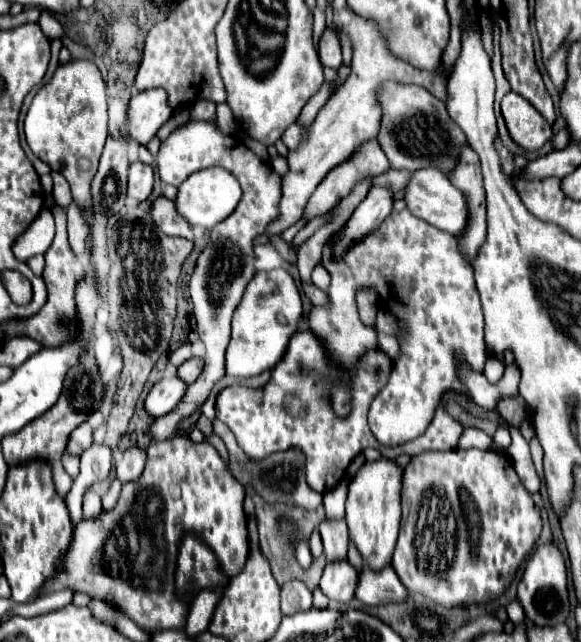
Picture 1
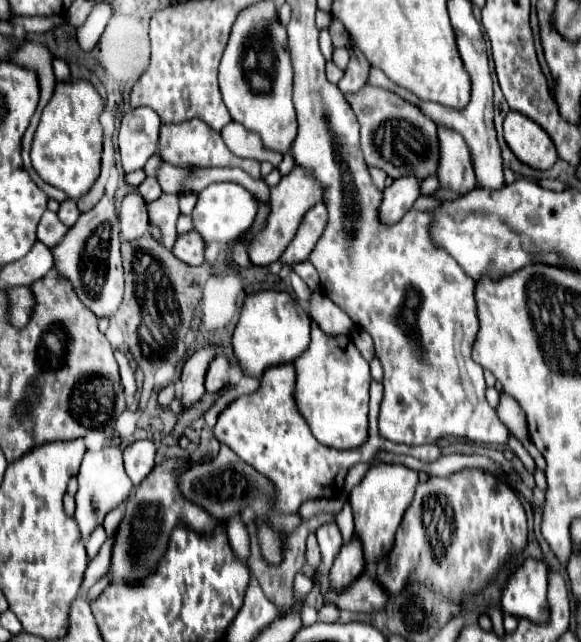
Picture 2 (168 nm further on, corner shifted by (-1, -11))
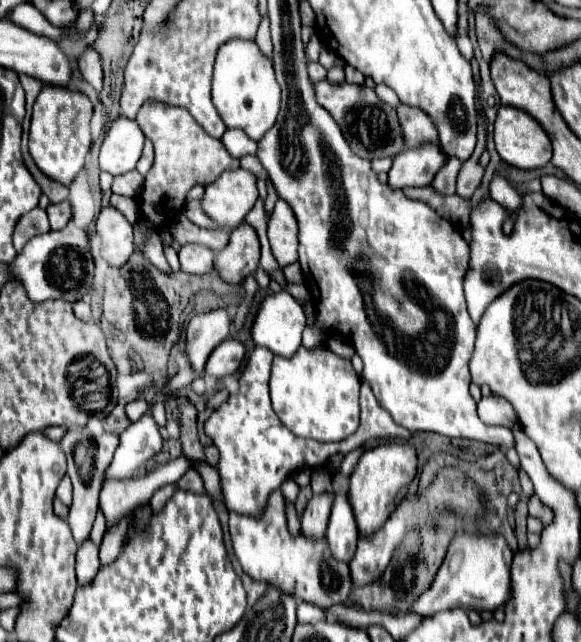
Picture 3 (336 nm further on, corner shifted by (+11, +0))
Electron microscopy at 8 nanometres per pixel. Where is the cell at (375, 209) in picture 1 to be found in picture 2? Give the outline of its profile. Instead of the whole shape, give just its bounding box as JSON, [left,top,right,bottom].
[380,177,420,225]

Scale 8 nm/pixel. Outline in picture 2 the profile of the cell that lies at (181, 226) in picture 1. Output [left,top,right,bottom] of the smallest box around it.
[172,231,204,265]

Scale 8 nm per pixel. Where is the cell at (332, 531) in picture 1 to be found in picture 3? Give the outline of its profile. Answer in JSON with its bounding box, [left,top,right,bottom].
[302,494,332,538]

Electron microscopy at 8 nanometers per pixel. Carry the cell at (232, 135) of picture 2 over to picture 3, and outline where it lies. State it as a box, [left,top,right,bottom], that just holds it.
[222,130,258,158]

